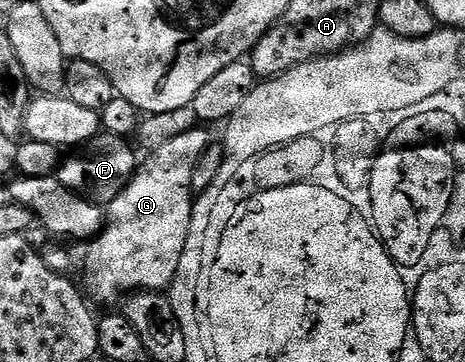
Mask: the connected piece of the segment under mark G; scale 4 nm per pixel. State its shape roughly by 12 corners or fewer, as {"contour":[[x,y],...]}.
{"contour":[[198,126],[152,149],[88,245],[94,305],[172,285],[191,230]]}

